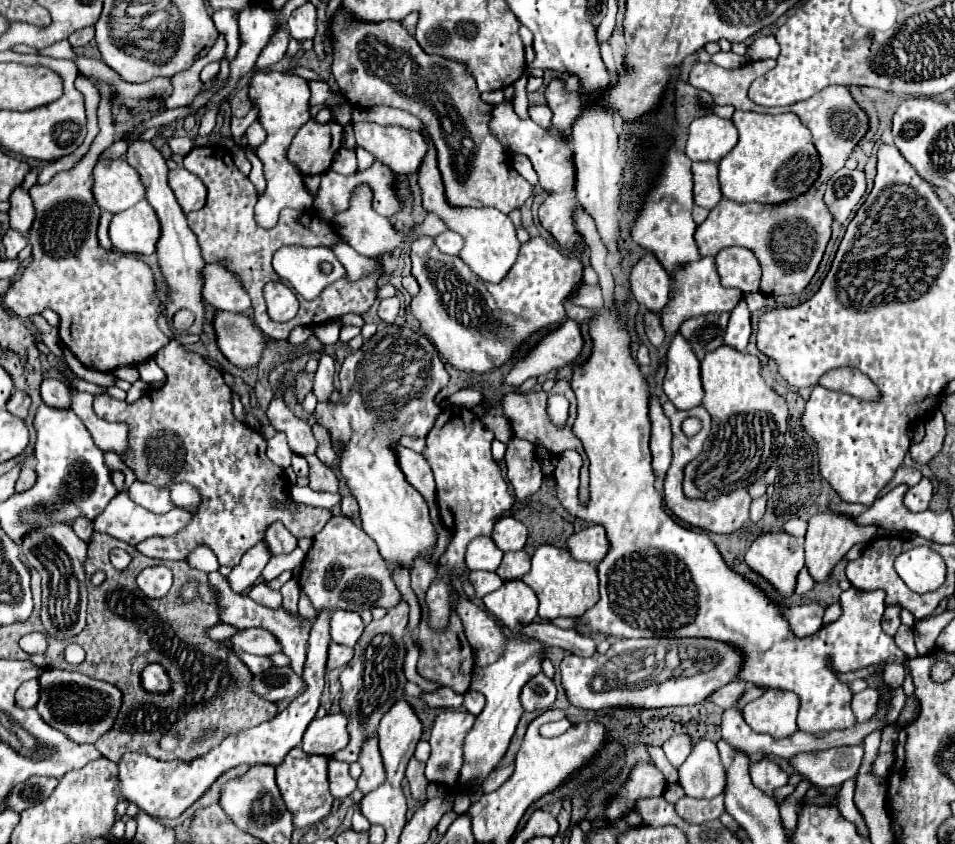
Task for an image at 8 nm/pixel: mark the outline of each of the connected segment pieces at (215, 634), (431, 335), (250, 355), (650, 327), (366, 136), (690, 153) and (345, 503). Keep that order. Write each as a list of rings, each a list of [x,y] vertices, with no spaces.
[[[218,624],[207,630],[209,637],[215,641],[226,641],[230,636],[233,636],[239,629],[226,624]]]
[[[540,236],[520,246],[516,264],[498,284],[478,278],[458,256],[436,250],[432,238],[420,238],[410,248],[412,276],[420,284],[410,312],[420,322],[420,332],[460,372],[484,374],[510,364],[532,334],[568,320],[564,302],[582,284],[582,260],[556,250]]]
[[[218,312],[214,328],[218,334],[218,346],[232,364],[240,368],[258,364],[268,338],[260,334],[244,314]]]
[[[650,310],[644,314],[644,328],[646,328],[646,336],[652,342],[652,346],[658,348],[664,342],[664,330],[660,326],[660,318]]]
[[[364,120],[354,124],[354,138],[360,148],[370,150],[376,160],[384,162],[400,176],[418,172],[428,152],[426,138],[402,126],[380,126]]]
[[[716,114],[696,118],[688,128],[686,156],[692,162],[698,160],[722,160],[738,142],[738,132],[732,120],[724,120]]]
[[[344,496],[342,498],[342,514],[352,518],[352,520],[360,520],[360,514],[358,514],[358,506],[356,506],[356,500],[352,496]]]

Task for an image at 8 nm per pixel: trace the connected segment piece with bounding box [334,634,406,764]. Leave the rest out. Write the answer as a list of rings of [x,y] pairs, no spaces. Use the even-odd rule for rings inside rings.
[[[362,634],[360,640],[356,642],[354,658],[346,664],[344,672],[340,674],[340,684],[342,684],[340,708],[342,714],[348,718],[350,742],[344,750],[334,754],[336,760],[344,760],[348,764],[356,762],[364,738],[376,734],[382,714],[390,710],[390,706],[404,696],[404,684],[406,684],[406,676],[402,672],[404,654],[406,648],[402,634]]]

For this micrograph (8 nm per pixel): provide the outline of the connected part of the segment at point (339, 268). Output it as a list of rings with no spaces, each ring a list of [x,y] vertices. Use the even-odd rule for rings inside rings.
[[[283,246],[274,254],[272,266],[280,277],[288,278],[294,290],[306,300],[314,299],[324,290],[324,286],[334,284],[336,280],[346,276],[346,268],[326,246]],[[322,260],[334,266],[334,276],[320,276],[318,264]]]

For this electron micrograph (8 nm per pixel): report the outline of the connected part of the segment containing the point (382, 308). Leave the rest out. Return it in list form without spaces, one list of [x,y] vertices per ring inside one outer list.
[[[394,296],[394,298],[386,298],[386,300],[380,300],[380,306],[378,306],[378,316],[384,320],[384,322],[390,322],[394,324],[396,316],[398,316],[398,308],[400,308],[400,300]]]

